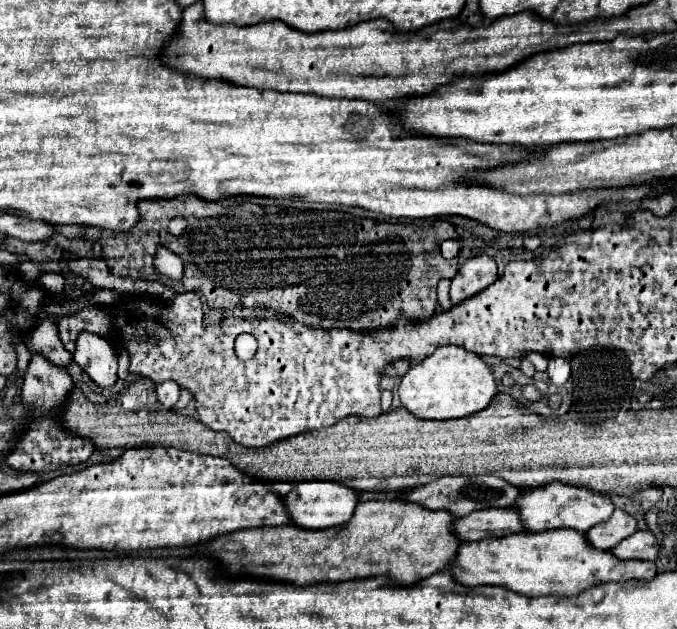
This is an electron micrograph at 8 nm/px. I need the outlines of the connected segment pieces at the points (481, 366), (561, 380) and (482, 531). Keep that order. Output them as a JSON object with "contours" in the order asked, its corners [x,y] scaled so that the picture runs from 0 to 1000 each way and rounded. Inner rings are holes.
{"contours":[[[[653,550],[635,566],[629,566],[623,576],[606,582],[606,588],[594,598],[588,617],[594,645],[612,661],[635,668],[685,665],[703,658],[724,642],[733,623],[736,620],[730,610],[727,588],[712,576],[712,569],[685,553],[668,550]]],[[[812,569],[809,572],[809,601],[818,614],[833,614],[836,604],[842,601],[842,579],[833,569]]],[[[756,804],[697,814],[685,824],[677,824],[671,843],[688,862],[706,862],[715,855],[742,855],[750,849],[777,846],[765,811]]]]}

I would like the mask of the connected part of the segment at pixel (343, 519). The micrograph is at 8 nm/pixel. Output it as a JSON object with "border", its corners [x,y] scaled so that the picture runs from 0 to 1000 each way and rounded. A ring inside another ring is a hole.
{"border":[[[487,763],[443,766],[443,769],[437,769],[437,776],[431,782],[422,785],[422,808],[431,820],[431,830],[437,836],[455,839],[455,843],[496,839],[496,836],[517,830],[526,804],[529,804],[529,782],[508,769],[496,769]]]}

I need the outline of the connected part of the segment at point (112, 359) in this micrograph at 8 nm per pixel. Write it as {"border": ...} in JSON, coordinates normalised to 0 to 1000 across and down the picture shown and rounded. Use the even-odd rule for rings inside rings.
{"border":[[[118,528],[118,534],[112,537],[112,553],[109,553],[109,576],[127,588],[127,595],[151,617],[165,614],[174,598],[171,598],[171,585],[174,585],[174,563],[168,547],[154,537],[154,534],[142,534],[133,528]]]}

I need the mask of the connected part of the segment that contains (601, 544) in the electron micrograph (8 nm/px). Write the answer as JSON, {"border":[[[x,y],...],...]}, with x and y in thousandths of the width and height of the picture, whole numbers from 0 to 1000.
{"border":[[[910,808],[904,827],[895,827],[892,833],[880,833],[880,839],[871,839],[866,852],[880,871],[901,874],[910,865],[916,865],[922,855],[934,852],[939,843],[942,843],[939,824],[922,814],[919,808]]]}

